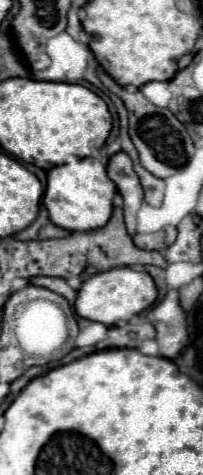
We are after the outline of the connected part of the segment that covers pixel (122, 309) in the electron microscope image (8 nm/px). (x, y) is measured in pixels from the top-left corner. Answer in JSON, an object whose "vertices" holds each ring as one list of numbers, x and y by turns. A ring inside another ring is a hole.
{"vertices":[[113,267,111,271,101,271,87,277,77,293,75,311,79,317,89,321,99,321,107,327,127,323,133,315,149,309,157,301,157,287,147,271,133,267]]}

